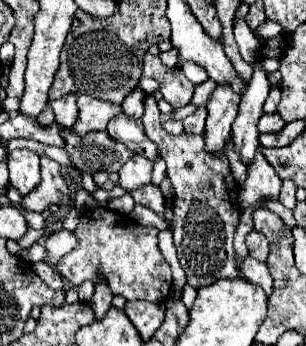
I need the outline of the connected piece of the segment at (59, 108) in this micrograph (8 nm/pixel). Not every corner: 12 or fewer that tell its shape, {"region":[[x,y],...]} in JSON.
{"region":[[74,96],[48,102],[62,128],[72,128],[78,118]]}

